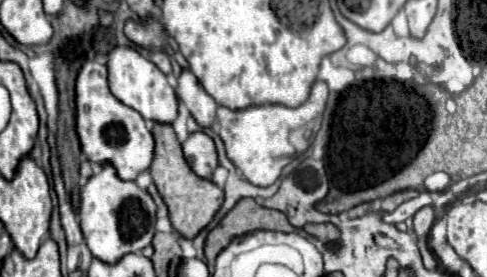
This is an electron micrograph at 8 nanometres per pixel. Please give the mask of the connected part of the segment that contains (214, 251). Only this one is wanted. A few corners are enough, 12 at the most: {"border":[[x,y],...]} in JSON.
{"border":[[241,199],[207,235],[215,261],[233,237],[257,231],[297,231],[281,211]]}

